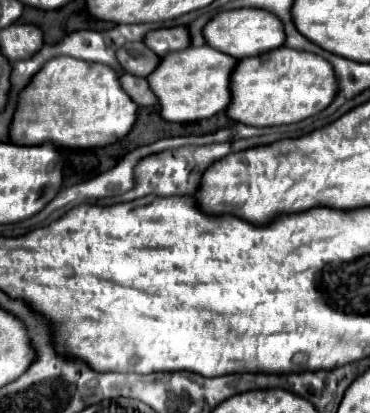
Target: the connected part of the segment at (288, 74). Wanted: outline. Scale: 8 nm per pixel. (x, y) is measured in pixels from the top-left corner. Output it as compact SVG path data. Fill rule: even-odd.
M281 46L271 52L239 60L233 74L233 100L227 108L227 114L229 118L249 126L301 122L319 114L335 100L335 70L331 70L331 64L325 58L311 52Z

